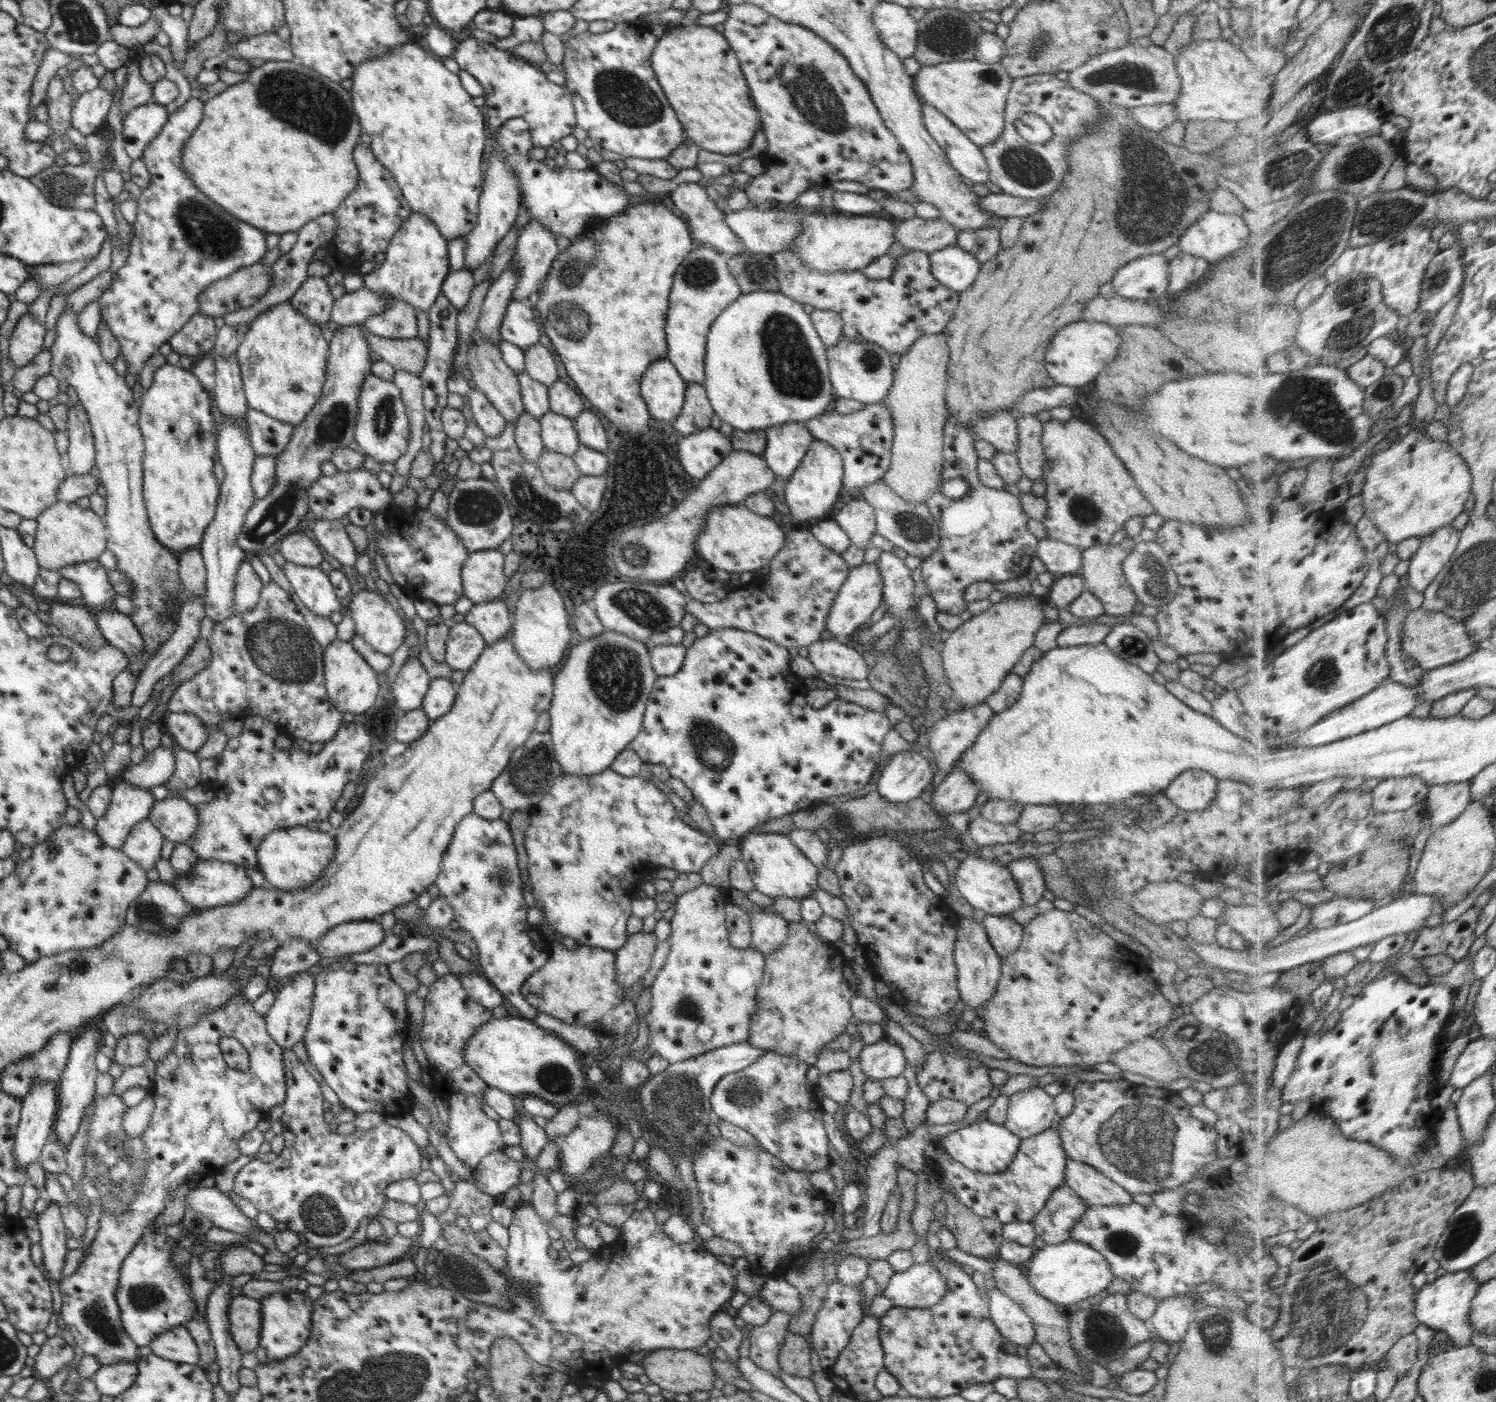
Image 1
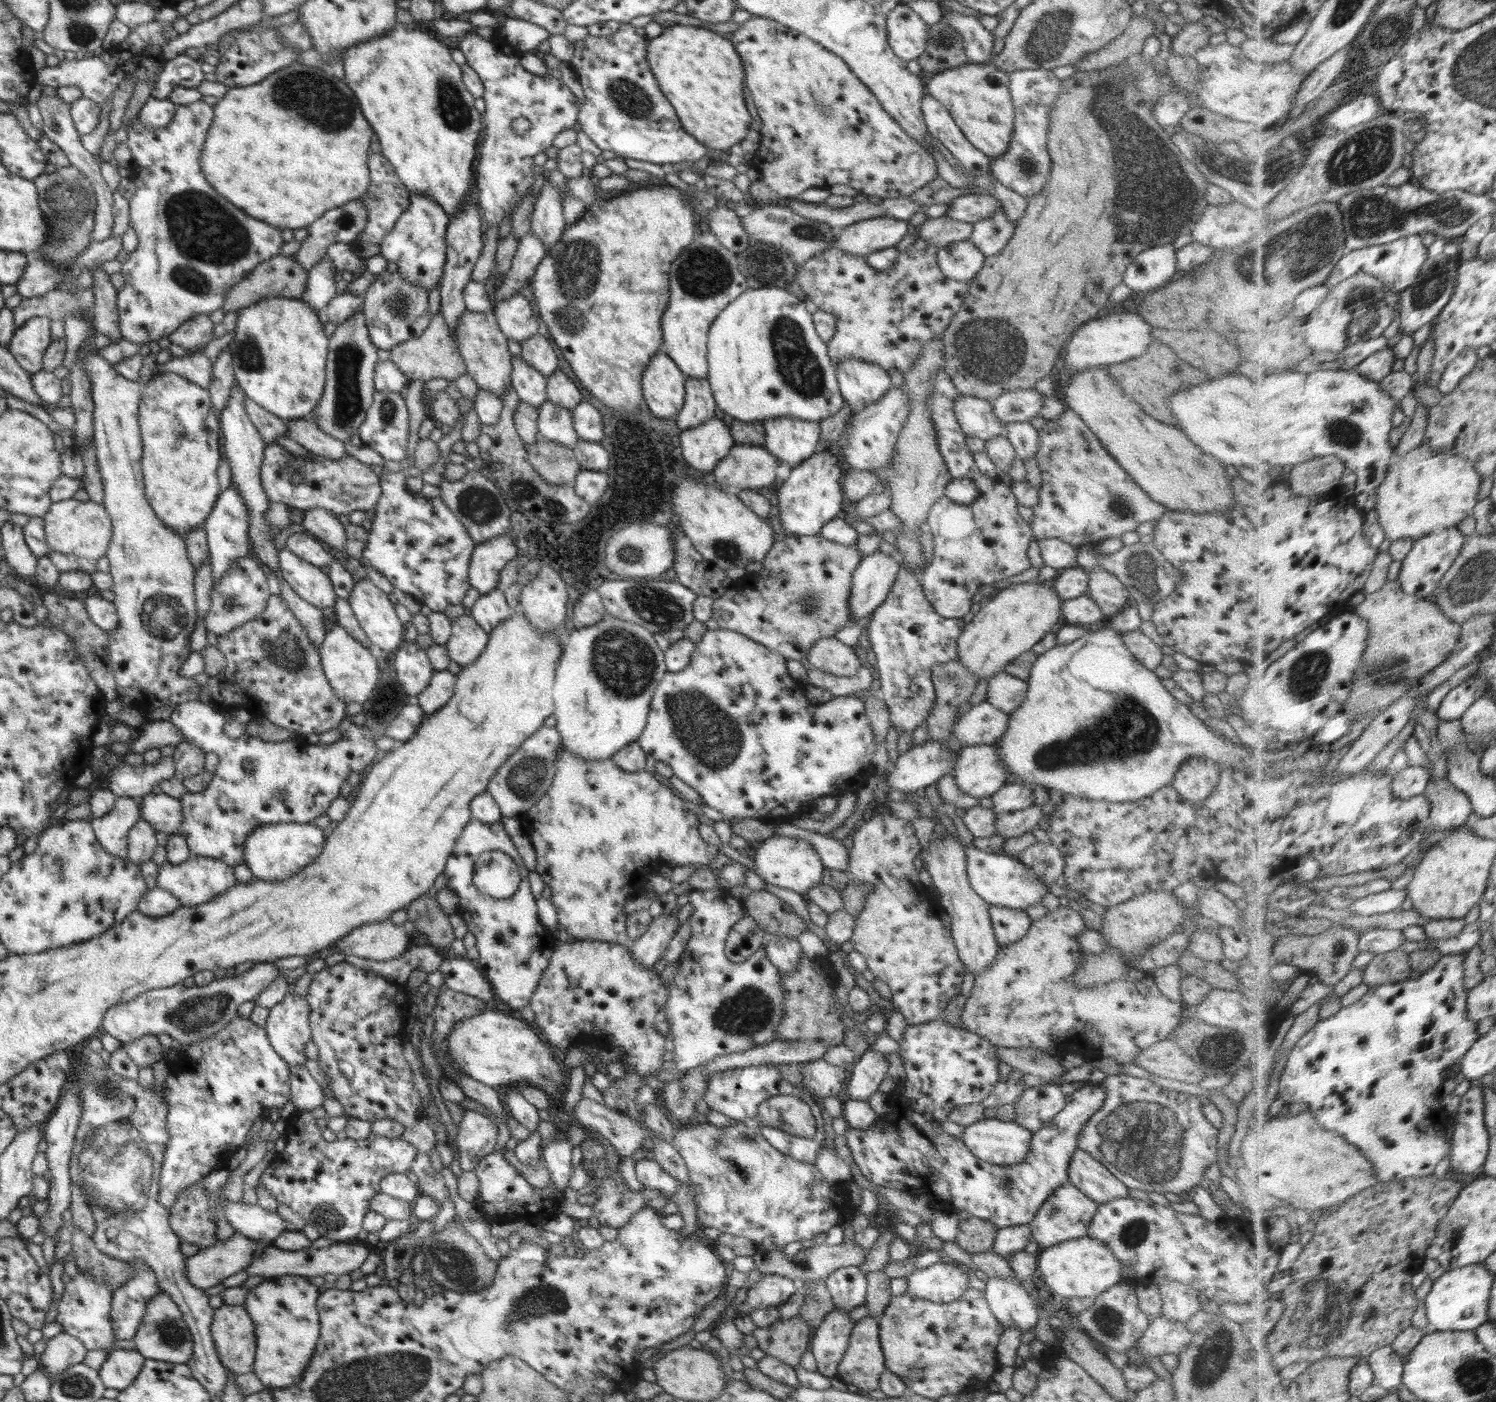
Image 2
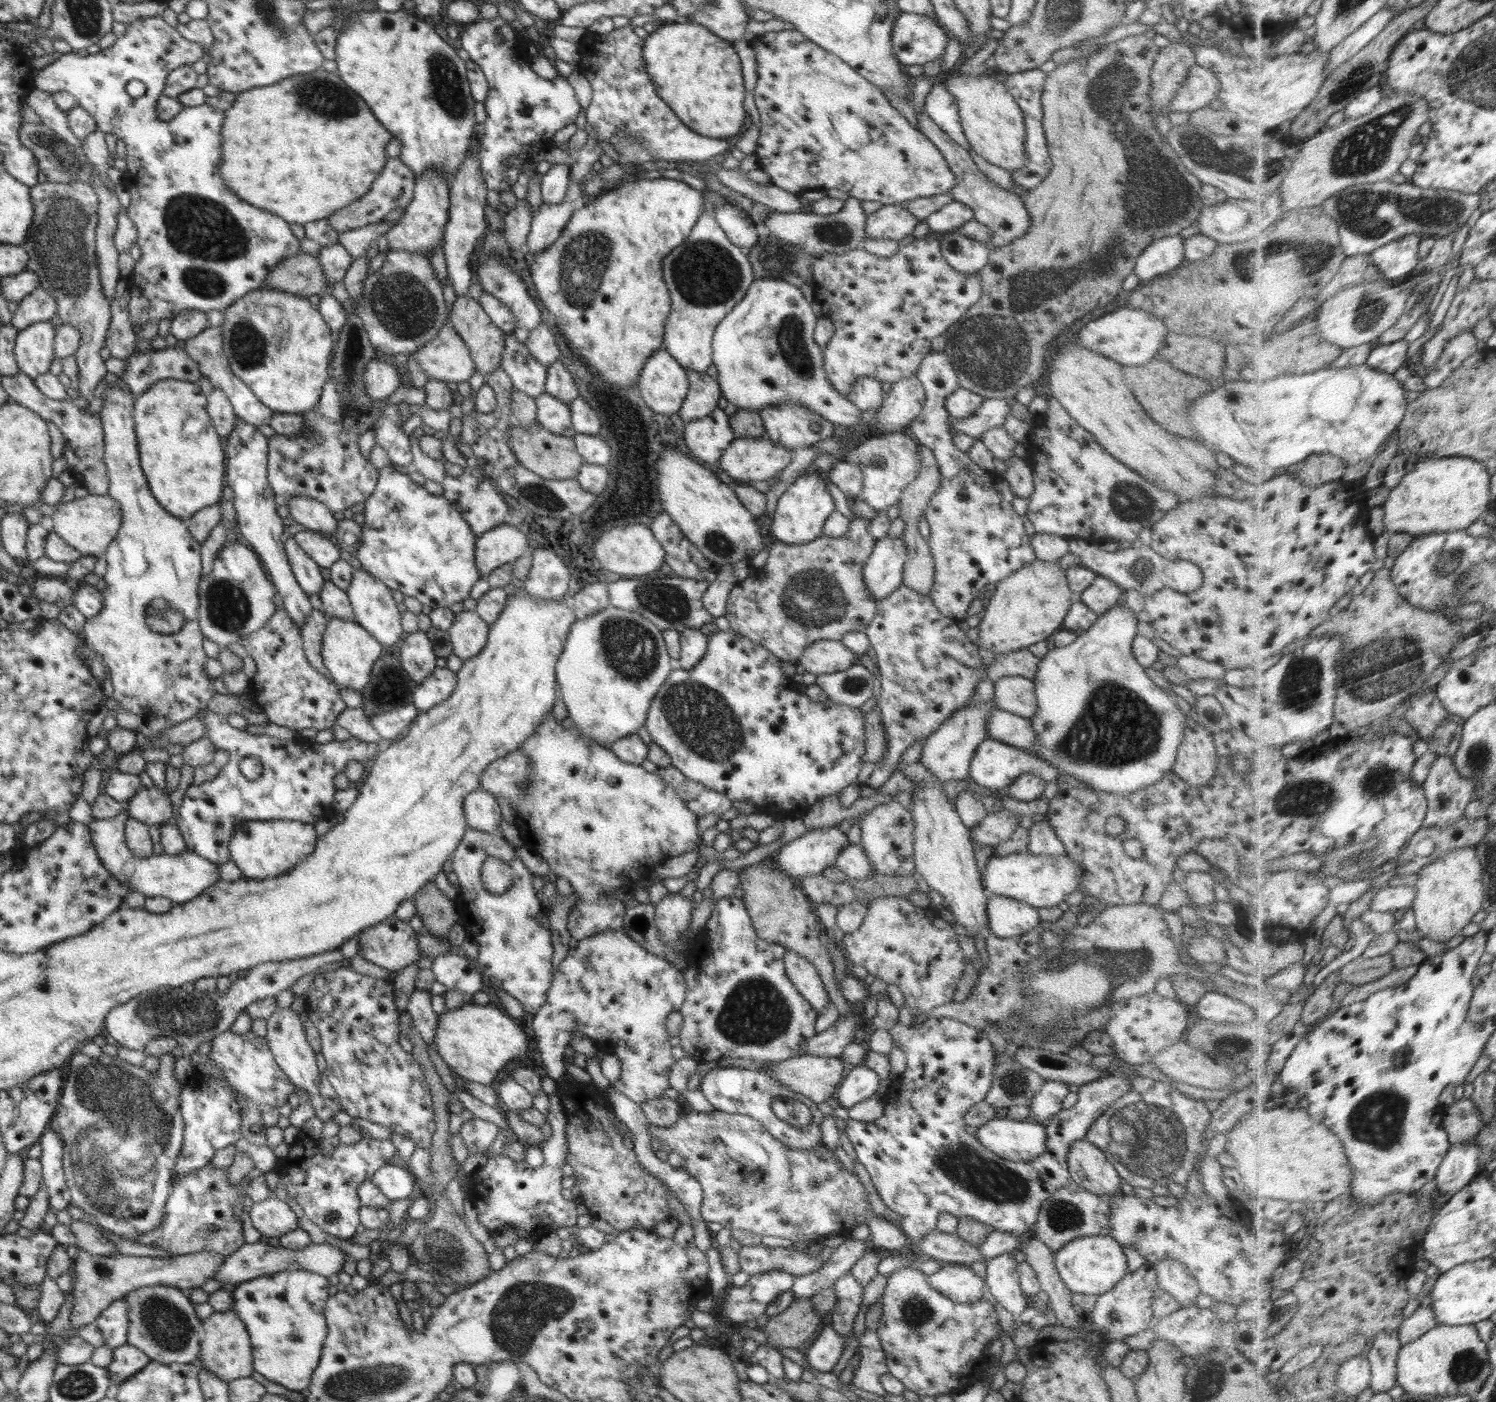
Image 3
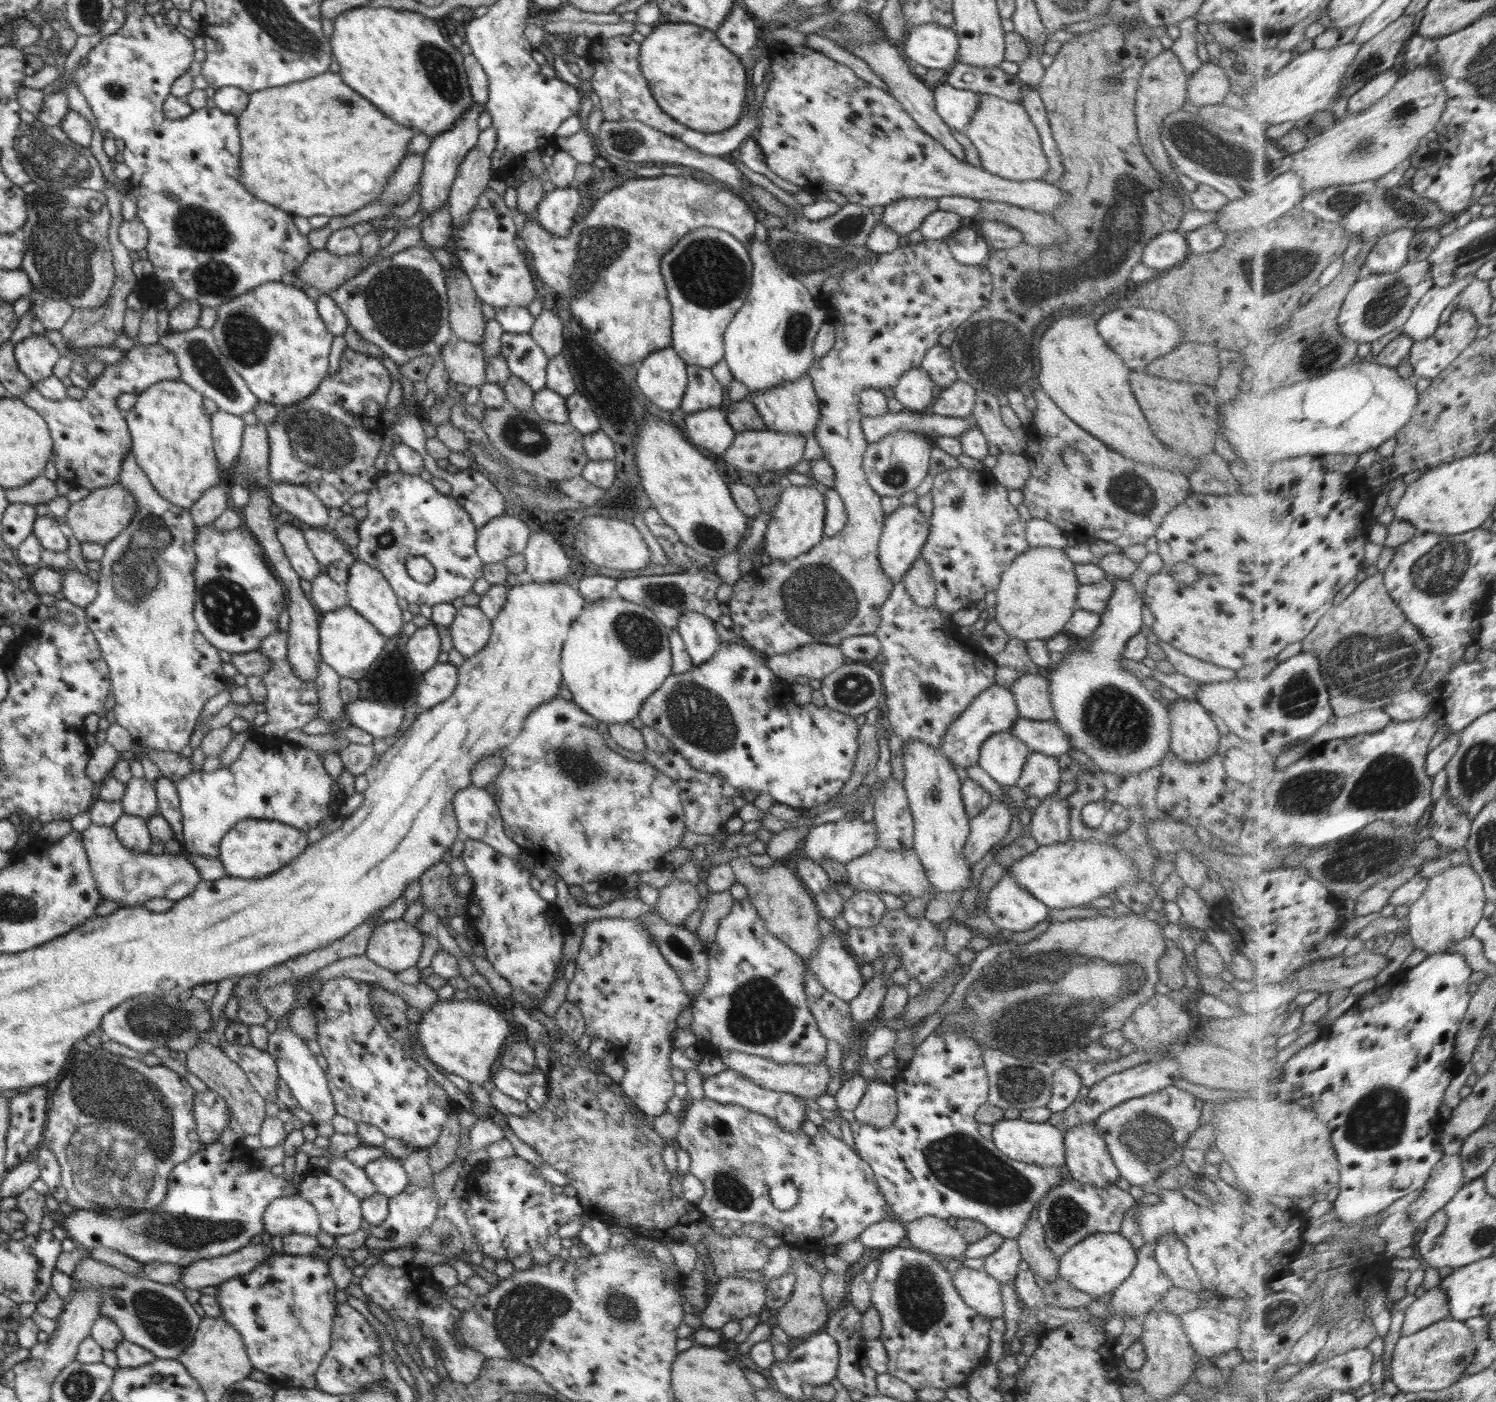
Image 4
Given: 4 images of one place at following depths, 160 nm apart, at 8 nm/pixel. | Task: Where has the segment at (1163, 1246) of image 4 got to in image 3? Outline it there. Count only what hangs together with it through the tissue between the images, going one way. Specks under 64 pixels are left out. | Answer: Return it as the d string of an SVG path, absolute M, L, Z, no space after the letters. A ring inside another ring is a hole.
M1171 1258L1162 1259L1154 1264L1153 1268L1157 1272L1160 1289L1168 1291L1181 1306L1189 1307L1195 1304L1201 1290L1196 1279L1181 1262Z

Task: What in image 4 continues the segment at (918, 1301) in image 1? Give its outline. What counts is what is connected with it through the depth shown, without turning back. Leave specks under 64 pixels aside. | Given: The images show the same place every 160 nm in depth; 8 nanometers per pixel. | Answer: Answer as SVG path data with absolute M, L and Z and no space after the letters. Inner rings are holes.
M962 1265L952 1274L952 1282L964 1302L978 1314L992 1319L1003 1316L1000 1283L986 1271Z

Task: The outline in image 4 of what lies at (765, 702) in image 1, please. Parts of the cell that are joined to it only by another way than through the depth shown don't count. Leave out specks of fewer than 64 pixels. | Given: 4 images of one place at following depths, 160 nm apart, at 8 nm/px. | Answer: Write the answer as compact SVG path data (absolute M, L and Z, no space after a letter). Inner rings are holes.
M722 641L719 650L710 660L693 665L688 672L682 674L672 674L666 677L666 680L652 692L647 700L644 700L639 710L639 718L649 727L655 728L660 734L663 734L674 747L697 771L710 773L726 779L734 788L738 790L752 790L758 796L760 794L770 794L775 802L788 804L794 809L806 810L819 805L824 805L844 788L844 785L852 774L856 752L858 752L857 736L859 726L855 717L848 716L843 712L838 712L824 706L816 706L809 702L808 704L796 704L790 696L791 689L789 682L784 682L778 678L766 663L766 657L759 651L748 647L748 645L734 644L733 642Z

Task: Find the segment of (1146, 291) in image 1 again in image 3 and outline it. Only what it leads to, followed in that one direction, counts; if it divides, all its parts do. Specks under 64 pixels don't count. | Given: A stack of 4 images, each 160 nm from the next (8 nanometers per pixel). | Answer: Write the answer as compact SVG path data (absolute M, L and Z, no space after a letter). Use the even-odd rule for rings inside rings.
M1179 235L1153 240L1137 258L1133 272L1140 282L1174 270L1185 259L1183 238Z

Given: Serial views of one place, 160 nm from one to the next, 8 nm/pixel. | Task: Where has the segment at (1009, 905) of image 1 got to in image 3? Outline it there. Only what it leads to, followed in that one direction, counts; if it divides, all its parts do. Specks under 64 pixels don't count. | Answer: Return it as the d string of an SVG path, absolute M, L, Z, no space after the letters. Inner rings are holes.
M1066 852L1060 856L1012 853L1006 856L992 855L986 865L986 873L981 883L987 894L1012 898L1026 903L1032 908L1056 907L1066 896L1078 891L1083 868L1074 862Z

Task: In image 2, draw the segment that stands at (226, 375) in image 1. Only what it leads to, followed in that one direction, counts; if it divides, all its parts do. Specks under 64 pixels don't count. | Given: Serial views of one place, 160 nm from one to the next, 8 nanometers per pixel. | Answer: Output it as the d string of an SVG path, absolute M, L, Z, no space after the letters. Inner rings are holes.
M235 382L231 388L231 395L228 398L228 405L219 415L219 424L222 436L224 437L224 456L228 460L230 469L232 470L232 483L236 485L236 489L243 496L245 505L248 509L248 537L251 542L251 549L254 550L256 558L266 564L273 572L279 572L278 551L275 548L273 536L270 534L269 524L265 517L265 512L269 509L270 500L262 490L260 484L260 465L264 460L265 444L258 430L254 428L250 422L247 411L244 409L244 400L246 400L245 392Z

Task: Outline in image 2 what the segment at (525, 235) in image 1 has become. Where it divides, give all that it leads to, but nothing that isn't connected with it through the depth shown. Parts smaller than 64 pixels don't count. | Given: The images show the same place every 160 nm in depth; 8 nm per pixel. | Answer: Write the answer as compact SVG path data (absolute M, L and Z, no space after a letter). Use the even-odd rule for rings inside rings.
M551 184L542 186L531 216L531 231L542 241L547 252L556 244L566 227L559 190Z

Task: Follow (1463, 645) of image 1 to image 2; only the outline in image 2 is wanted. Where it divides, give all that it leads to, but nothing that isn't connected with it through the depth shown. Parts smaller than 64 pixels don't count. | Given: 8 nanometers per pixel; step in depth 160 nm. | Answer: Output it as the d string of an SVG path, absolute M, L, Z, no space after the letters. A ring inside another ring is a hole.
M1399 579L1388 581L1378 592L1367 595L1354 611L1371 621L1371 634L1365 663L1355 674L1355 691L1344 708L1354 716L1355 723L1343 739L1334 743L1339 748L1356 742L1377 716L1409 694L1421 678L1446 663L1459 644L1463 629L1439 604L1408 594Z

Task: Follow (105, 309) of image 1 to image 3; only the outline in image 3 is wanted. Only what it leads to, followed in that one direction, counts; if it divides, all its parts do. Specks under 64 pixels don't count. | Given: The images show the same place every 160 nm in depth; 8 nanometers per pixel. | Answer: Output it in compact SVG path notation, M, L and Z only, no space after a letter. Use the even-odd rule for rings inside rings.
M148 17L143 19L136 19L128 24L126 32L117 37L112 46L106 49L93 49L87 53L76 54L70 52L61 55L56 61L48 64L45 68L37 71L33 76L34 88L47 92L69 92L77 100L77 105L81 106L86 112L90 113L90 116L95 120L97 129L104 134L116 134L117 138L124 141L126 144L127 154L125 155L127 172L125 173L126 182L128 184L127 191L131 195L130 206L125 210L125 214L132 220L136 230L138 231L138 238L135 242L141 248L141 257L136 262L133 273L127 280L132 287L130 302L129 302L129 319L133 326L136 324L146 324L150 320L161 320L162 318L172 318L177 312L187 311L192 309L193 311L208 312L209 310L221 310L224 311L236 299L248 294L248 292L260 289L261 286L265 286L265 280L267 280L268 273L282 260L289 256L294 256L297 252L302 250L301 241L292 233L290 225L281 219L276 213L268 212L260 208L252 208L252 204L244 204L244 200L236 198L226 186L224 182L220 180L221 176L218 174L219 166L221 164L221 128L225 117L224 106L210 106L204 103L200 107L183 107L183 110L175 116L174 119L164 122L159 119L156 112L156 103L158 98L163 95L163 88L166 86L166 78L172 70L180 68L184 65L193 65L203 57L203 46L197 42L190 42L186 40L174 27L166 23L162 17ZM130 80L140 80L144 82L146 86L146 92L144 95L133 98L126 92L126 84Z

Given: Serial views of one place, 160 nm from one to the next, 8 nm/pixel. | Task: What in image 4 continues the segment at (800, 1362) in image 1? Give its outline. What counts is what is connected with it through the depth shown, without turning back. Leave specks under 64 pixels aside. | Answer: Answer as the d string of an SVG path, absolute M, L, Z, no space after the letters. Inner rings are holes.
M810 1266L800 1268L790 1298L777 1310L778 1327L790 1339L818 1333L827 1323L831 1310L822 1296L822 1279Z

